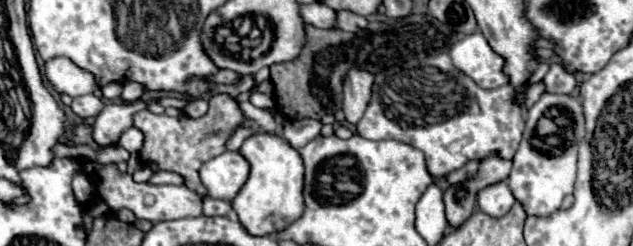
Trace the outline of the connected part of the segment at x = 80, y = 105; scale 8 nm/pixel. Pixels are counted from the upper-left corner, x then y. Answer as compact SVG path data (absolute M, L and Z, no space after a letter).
M94 94L78 96L78 98L74 98L74 102L72 102L72 110L74 110L82 120L96 118L96 116L102 112L102 108L104 108L104 104L102 104Z

